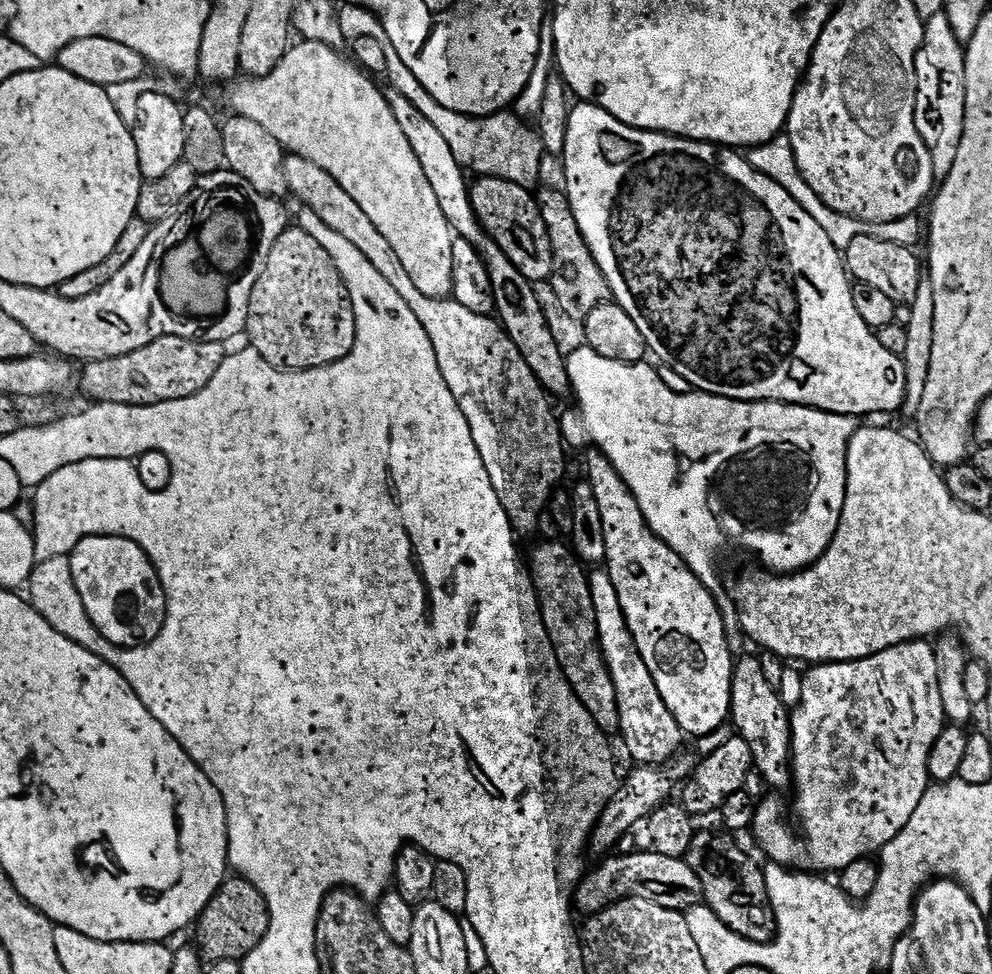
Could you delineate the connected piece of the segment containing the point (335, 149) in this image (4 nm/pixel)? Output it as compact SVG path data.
M309 40L293 43L273 72L265 76L244 78L231 85L233 108L231 111L237 116L258 122L281 143L285 153L306 158L310 162L314 162L314 166L322 166L322 170L326 170L326 174L330 174L330 178L334 178L338 182L338 186L342 186L342 190L346 190L346 194L350 194L350 198L354 198L354 202L358 202L358 206L362 206L364 213L370 217L370 222L374 222L374 226L378 226L378 231L384 235L386 242L390 242L394 254L398 254L398 260L402 262L406 274L410 274L410 280L414 282L414 286L418 286L418 290L422 290L422 294L426 294L426 298L449 299L453 295L452 283L454 282L454 230L450 226L450 222L446 222L446 214L442 214L442 206L438 204L438 197L434 194L434 189L430 186L425 171L422 170L422 162L418 160L414 146L410 146L405 131L398 124L398 118L394 118L394 110L390 106L385 91L380 90L379 86L372 81L375 79L355 59L349 58L347 55L344 57L344 54L343 51Z

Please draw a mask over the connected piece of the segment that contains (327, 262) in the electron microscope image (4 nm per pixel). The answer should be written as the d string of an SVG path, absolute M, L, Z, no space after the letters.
M290 226L274 242L274 250L263 261L264 269L259 269L256 285L250 294L248 307L247 343L266 362L275 368L283 368L301 372L307 368L321 368L327 364L338 362L352 352L356 341L356 315L352 305L352 295L348 292L342 274L338 274L338 266L334 266L334 258L322 250L317 239L306 234L299 226Z

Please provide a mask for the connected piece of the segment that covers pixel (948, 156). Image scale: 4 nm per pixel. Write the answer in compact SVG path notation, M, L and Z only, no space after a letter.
M941 14L927 17L924 25L924 47L922 60L929 64L940 75L940 89L937 92L924 93L924 90L916 94L916 125L918 134L922 134L922 142L926 142L926 150L930 150L930 162L934 162L934 174L937 181L943 182L954 170L954 162L958 159L958 146L962 146L962 130L966 126L966 62L964 54L966 48L954 34L954 26L950 26L948 17Z

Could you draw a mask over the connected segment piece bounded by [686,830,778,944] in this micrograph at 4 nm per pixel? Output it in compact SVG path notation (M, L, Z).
M697 831L686 857L690 870L704 884L704 904L718 914L730 931L755 944L771 944L778 936L778 916L776 920L776 912L768 901L768 880L763 870L746 853L740 852L731 840L733 837L720 832Z

